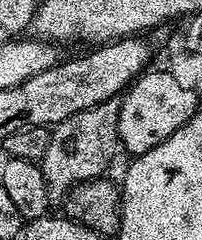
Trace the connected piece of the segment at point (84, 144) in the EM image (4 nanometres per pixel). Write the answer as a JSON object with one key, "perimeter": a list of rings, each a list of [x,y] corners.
{"perimeter":[[[108,99],[91,109],[83,109],[83,113],[67,117],[67,121],[52,128],[50,143],[45,155],[40,159],[41,172],[47,181],[50,200],[64,200],[65,195],[75,185],[88,179],[102,178],[108,172],[111,157],[115,157],[119,149],[117,130],[120,108],[121,104],[117,99]]]}

